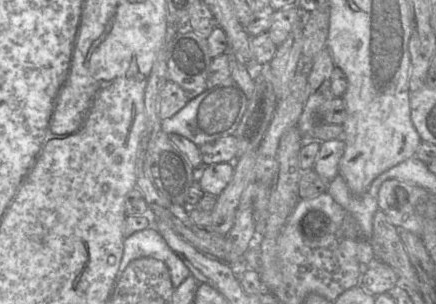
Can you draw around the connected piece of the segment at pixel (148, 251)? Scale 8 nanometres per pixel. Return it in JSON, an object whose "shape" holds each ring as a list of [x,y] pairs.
{"shape":[[[151,226],[124,239],[123,255],[114,287],[128,264],[143,257],[151,257],[164,262],[168,267],[174,288],[191,276],[184,262],[170,249],[161,234]]]}

